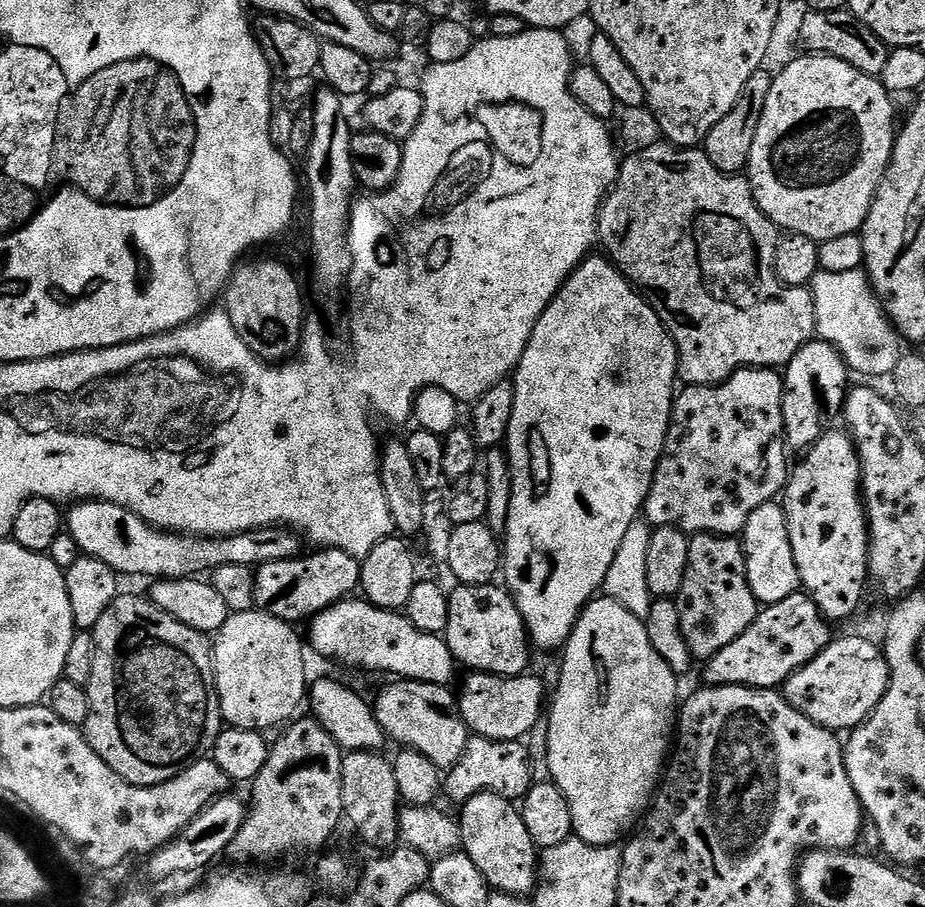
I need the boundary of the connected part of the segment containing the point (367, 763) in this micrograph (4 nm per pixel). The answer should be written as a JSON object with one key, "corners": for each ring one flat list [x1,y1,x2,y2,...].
{"corners":[[375,751,348,752,342,762,342,802,344,803,345,819,355,826,361,838,368,845,376,848,374,850,391,849,399,841,400,795,389,759,384,760]]}

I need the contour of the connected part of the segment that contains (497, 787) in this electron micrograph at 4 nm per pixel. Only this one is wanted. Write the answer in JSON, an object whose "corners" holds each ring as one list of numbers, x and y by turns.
{"corners":[[472,736,466,750,462,750,462,758,452,768,447,769,442,780,442,792,455,806,462,806,474,794,493,792,513,802,524,799,524,795,532,788,532,760,528,757,525,745,518,740,487,740,481,736]]}

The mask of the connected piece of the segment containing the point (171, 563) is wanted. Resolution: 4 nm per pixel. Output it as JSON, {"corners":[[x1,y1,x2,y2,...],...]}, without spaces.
{"corners":[[81,500,73,503,66,512,66,532,78,542,81,553,98,558,98,562,106,562,121,577,152,576,166,580,186,580,200,578,211,574,223,564,246,564,259,566,271,560,293,560,301,555,302,540,293,529,277,526,275,528,256,528,251,532,240,532,235,536,209,538,207,536,189,536,171,530,161,530,154,524,147,524,142,517,126,510,117,504,105,500]]}

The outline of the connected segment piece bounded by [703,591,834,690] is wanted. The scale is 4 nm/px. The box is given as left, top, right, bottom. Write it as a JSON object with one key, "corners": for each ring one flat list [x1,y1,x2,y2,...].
{"corners":[[803,591,795,592,777,604,769,604,757,615,756,621,748,627,730,646,722,646,718,654,714,654,703,665,705,685,720,688,723,684,737,684,743,688,779,689,802,666,809,664,817,654,834,639,829,621,825,620,820,607,812,600,811,595]]}

